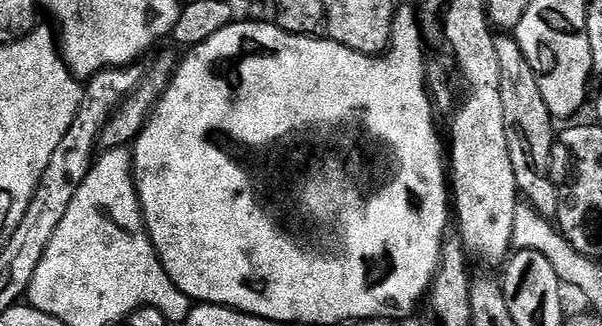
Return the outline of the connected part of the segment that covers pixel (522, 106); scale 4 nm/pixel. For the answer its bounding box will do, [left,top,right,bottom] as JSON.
[495,36,557,219]

